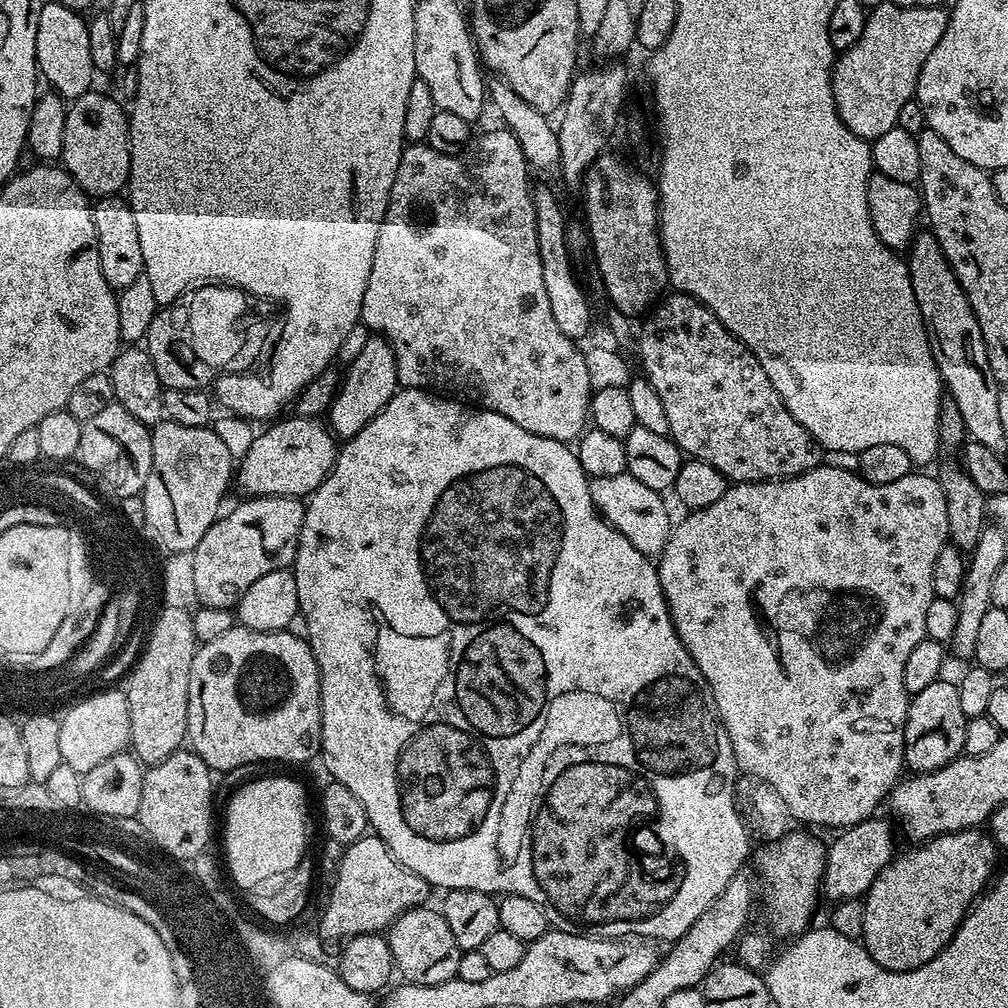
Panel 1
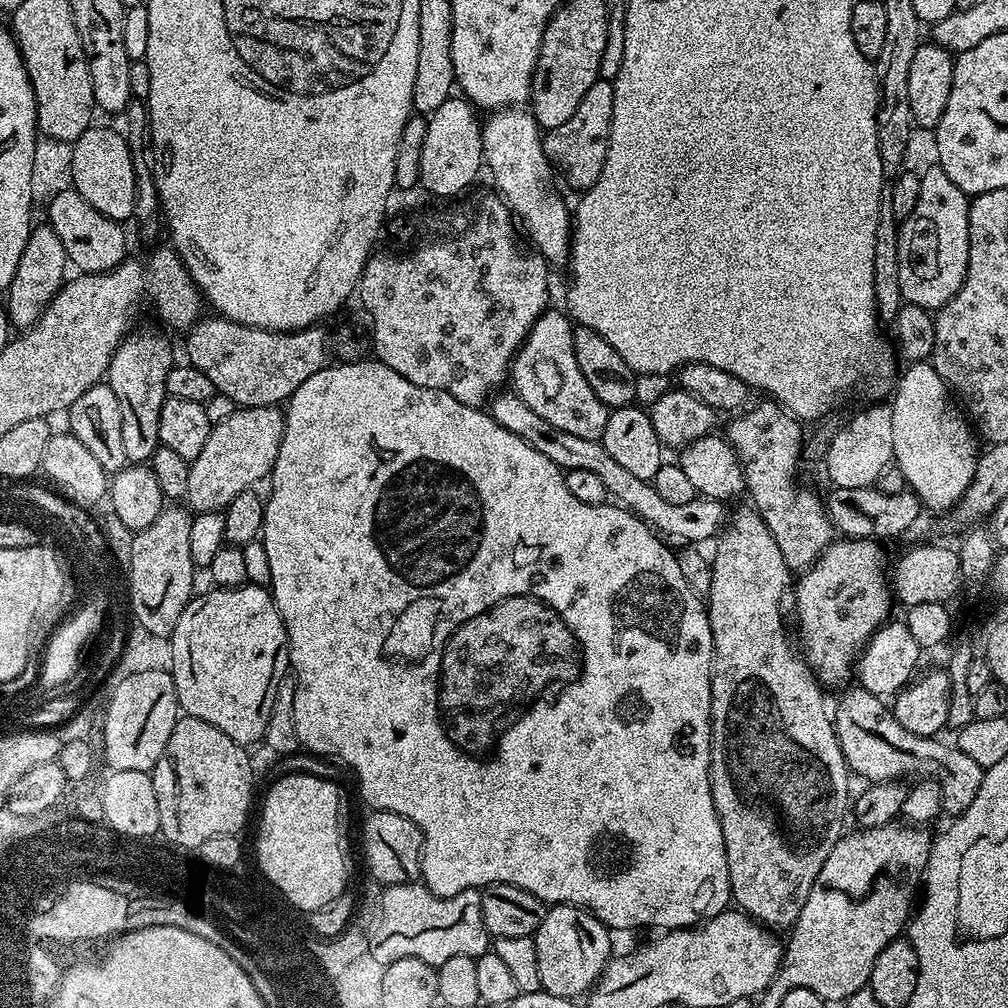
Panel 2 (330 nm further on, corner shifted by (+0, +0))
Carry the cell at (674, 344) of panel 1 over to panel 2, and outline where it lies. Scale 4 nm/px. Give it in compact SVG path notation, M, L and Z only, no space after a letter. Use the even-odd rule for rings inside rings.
M764 398L761 404L753 403L747 410L733 415L728 424L726 439L732 448L740 455L744 466L747 495L752 495L751 503L760 517L766 522L770 534L774 534L774 542L778 542L778 550L782 550L782 558L786 558L786 566L796 574L812 567L821 554L834 542L834 529L828 519L825 501L816 492L803 488L796 481L796 471L802 465L802 453L806 443L806 432L803 432L801 421L792 413L777 404L771 398Z

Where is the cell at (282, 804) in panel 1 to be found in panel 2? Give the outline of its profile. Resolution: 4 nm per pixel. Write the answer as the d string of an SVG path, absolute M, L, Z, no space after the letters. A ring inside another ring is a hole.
M294 772L290 776L280 776L268 788L264 796L264 809L260 812L260 829L256 832L256 860L260 876L272 876L276 880L277 888L284 888L296 904L304 904L304 908L316 908L316 904L324 904L324 900L332 900L332 896L338 898L348 887L348 864L344 861L344 844L340 841L340 792L331 784L331 779L322 776L311 776L305 772Z

